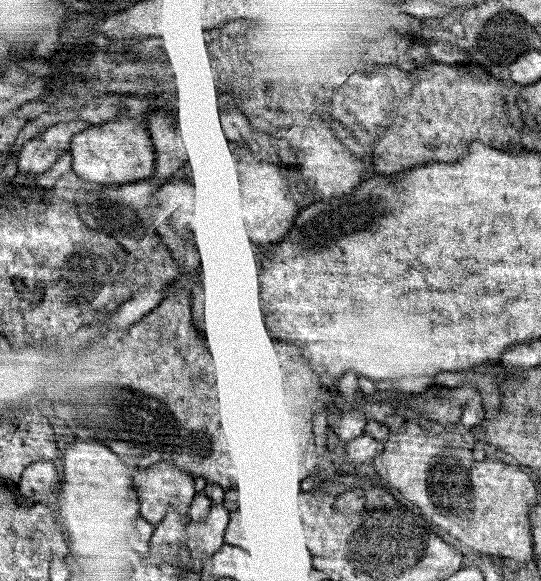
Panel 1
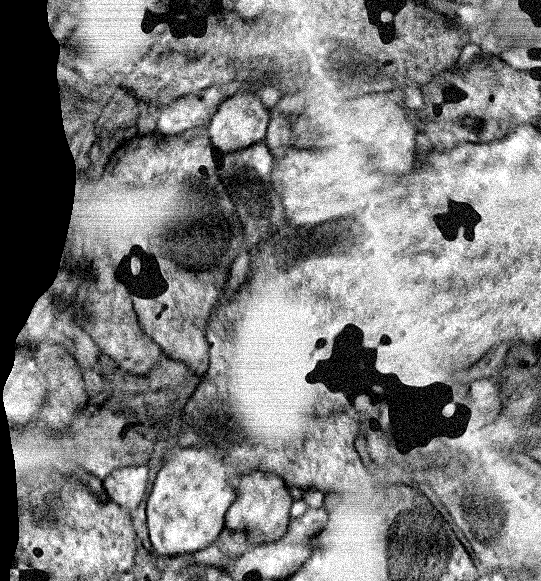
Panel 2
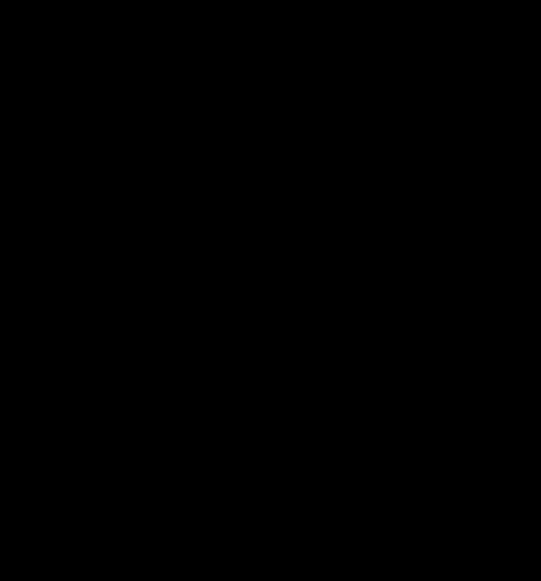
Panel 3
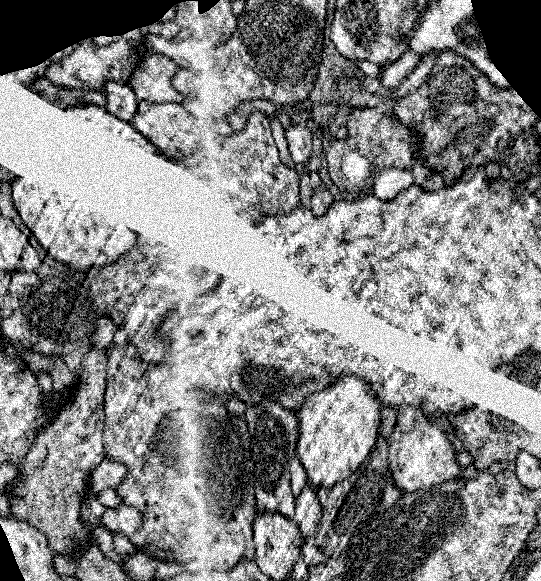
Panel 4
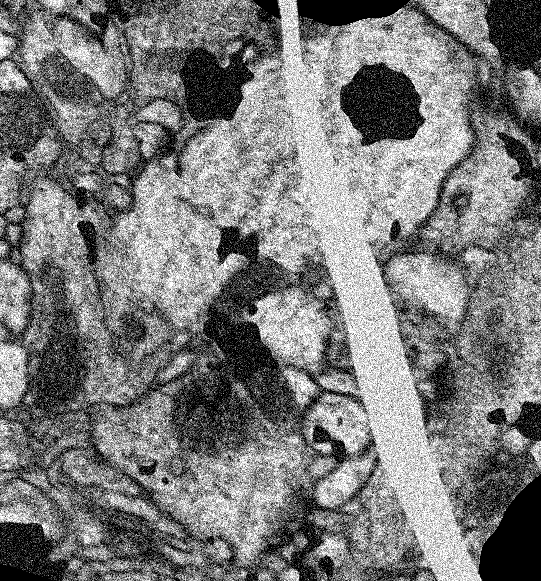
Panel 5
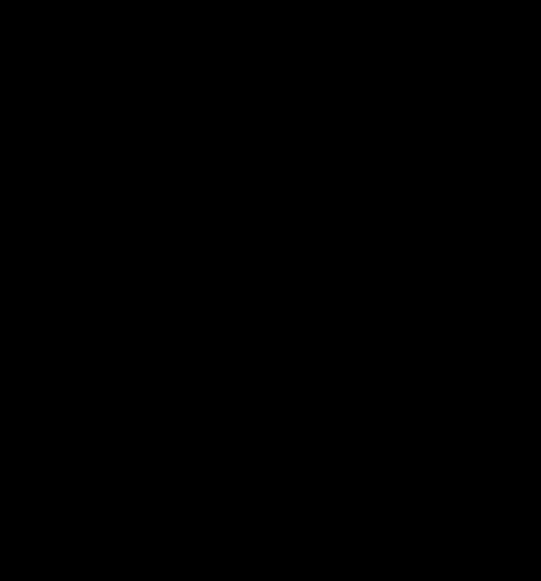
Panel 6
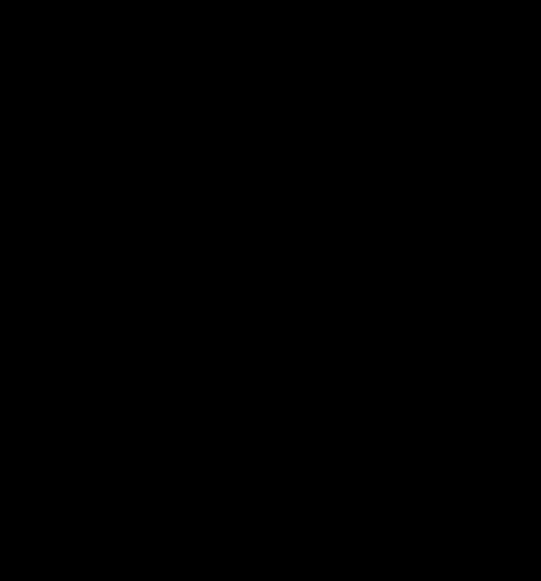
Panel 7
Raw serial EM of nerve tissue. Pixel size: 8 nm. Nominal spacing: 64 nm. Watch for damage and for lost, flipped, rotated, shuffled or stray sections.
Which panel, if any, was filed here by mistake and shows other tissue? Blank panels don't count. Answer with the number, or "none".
none

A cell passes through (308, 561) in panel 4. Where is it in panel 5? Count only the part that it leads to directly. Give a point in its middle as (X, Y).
(432, 360)

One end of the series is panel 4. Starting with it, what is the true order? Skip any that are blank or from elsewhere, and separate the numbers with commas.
4, 2, 5, 1

